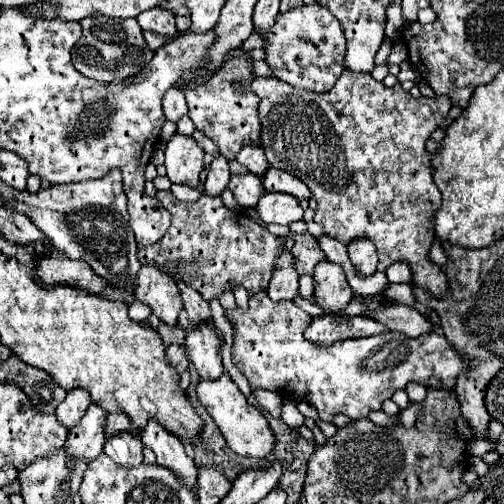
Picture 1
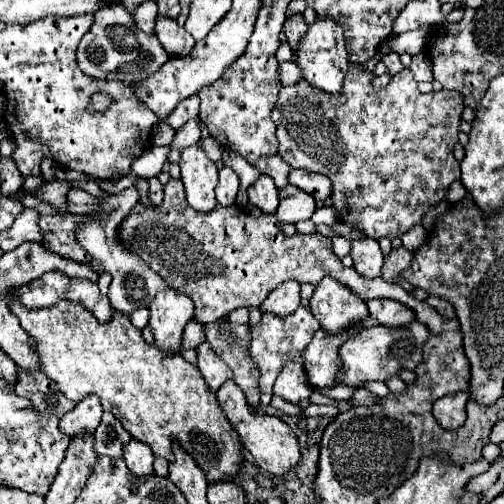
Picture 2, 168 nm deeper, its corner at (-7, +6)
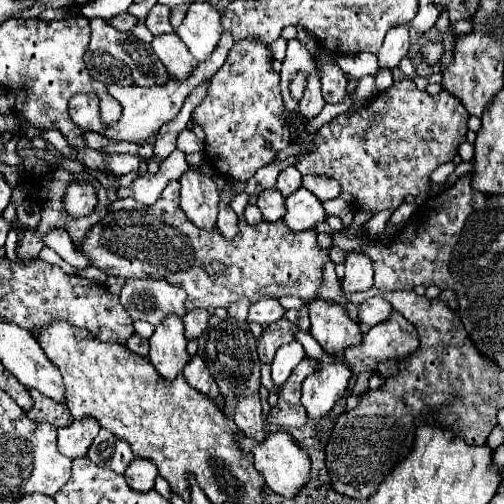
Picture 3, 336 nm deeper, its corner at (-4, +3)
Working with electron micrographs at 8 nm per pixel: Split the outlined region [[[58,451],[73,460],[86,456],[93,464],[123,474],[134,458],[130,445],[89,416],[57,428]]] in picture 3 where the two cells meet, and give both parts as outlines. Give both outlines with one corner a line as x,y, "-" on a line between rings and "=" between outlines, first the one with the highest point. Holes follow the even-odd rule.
89,416
57,428
58,451
71,460
87,456
91,443
101,429
97,420
=
104,428
99,430
86,457
93,464
110,468
117,474
123,474
129,462
134,458
130,445

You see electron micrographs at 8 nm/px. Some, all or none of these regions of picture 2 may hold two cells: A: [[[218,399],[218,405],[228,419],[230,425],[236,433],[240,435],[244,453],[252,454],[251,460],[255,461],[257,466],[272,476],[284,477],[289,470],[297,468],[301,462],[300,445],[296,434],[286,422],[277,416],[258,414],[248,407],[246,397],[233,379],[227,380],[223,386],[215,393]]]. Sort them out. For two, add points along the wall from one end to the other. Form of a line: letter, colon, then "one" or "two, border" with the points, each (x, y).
A: one

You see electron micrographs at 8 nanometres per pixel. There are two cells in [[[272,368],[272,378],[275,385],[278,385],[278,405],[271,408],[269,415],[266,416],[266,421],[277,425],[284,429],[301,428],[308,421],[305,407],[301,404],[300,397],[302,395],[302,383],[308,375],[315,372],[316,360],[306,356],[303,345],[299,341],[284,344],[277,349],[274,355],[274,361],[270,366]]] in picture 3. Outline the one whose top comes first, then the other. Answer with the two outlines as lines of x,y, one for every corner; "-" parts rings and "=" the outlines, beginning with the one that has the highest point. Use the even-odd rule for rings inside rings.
292,341
292,343
284,344
277,349
274,355
274,361
271,364
272,378
275,385
283,385
291,376
291,372
303,359
306,353
303,345
299,341
=
306,356
283,385
278,387
278,405
271,408
266,421
284,429
301,428
308,421
305,407
301,404
302,383
315,372
316,360

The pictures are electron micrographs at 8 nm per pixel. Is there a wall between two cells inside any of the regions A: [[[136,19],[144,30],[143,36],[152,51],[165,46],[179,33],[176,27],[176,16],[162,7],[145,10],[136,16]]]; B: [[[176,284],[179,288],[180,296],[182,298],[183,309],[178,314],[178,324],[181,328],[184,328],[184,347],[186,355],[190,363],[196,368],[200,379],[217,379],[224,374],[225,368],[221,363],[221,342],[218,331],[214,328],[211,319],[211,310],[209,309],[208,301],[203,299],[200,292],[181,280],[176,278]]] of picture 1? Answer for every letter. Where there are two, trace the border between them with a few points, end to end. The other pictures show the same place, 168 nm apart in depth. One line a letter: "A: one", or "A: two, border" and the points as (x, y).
A: two, border (144, 31), (151, 30), (172, 37)
B: two, border (210, 321), (200, 321), (185, 331)

